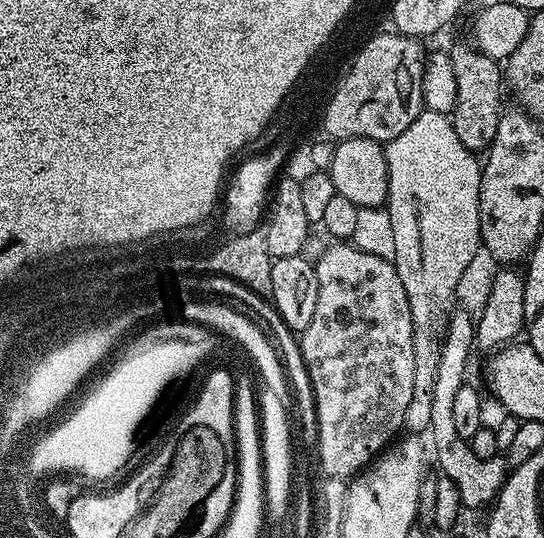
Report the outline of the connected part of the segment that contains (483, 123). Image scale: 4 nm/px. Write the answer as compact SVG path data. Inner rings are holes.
M471 45L468 46L460 46L451 51L454 77L458 83L458 100L450 117L454 132L458 132L458 140L462 140L465 148L473 152L484 152L494 140L494 132L498 132L498 120L502 113L502 66L497 59L486 56Z

